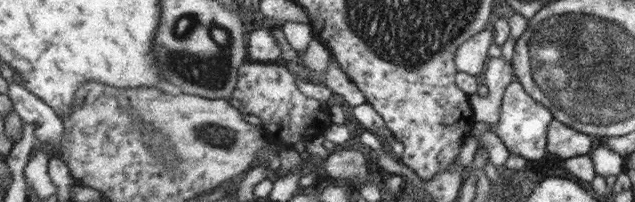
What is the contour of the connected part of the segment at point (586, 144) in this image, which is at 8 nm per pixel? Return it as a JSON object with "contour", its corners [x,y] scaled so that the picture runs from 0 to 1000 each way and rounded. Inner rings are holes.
{"contour":[[[868,594],[860,653],[860,752],[879,782],[904,782],[926,767],[932,733],[932,678],[910,653],[880,594]]]}

